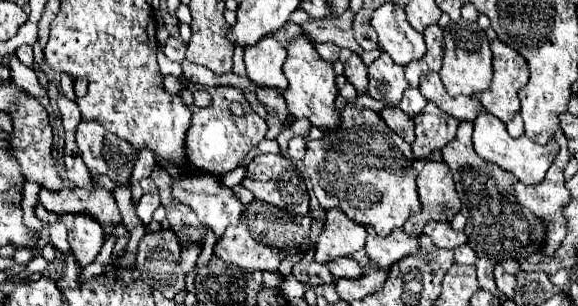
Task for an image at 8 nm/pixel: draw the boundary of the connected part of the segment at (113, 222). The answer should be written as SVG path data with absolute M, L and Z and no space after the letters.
M49 189L39 191L39 203L47 209L73 209L73 211L83 211L91 215L105 231L105 239L109 239L115 231L115 227L121 223L121 213L117 209L117 203L113 199L113 193L107 189L61 189L57 193Z

